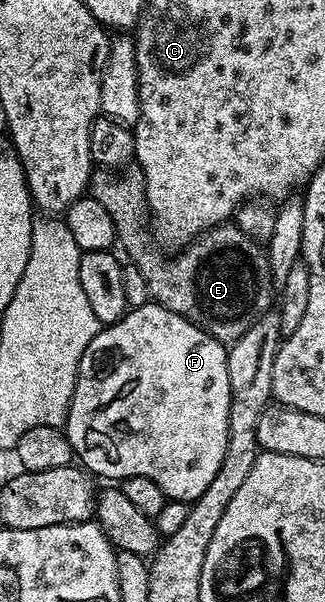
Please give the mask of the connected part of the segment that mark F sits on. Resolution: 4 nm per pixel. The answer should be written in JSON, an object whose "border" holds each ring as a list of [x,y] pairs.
{"border":[[[146,300],[143,306],[138,306],[135,310],[134,307],[127,309],[118,322],[103,325],[92,340],[92,344],[88,344],[88,348],[90,352],[122,352],[122,376],[124,378],[132,378],[132,396],[124,396],[122,398],[122,406],[116,410],[116,414],[114,414],[114,410],[110,410],[112,414],[110,414],[110,418],[102,420],[102,426],[98,428],[100,432],[96,432],[94,436],[92,434],[90,436],[80,434],[80,446],[74,450],[77,461],[91,475],[99,474],[102,478],[145,480],[159,486],[166,493],[167,499],[193,504],[202,495],[204,488],[208,488],[208,484],[212,484],[213,478],[216,477],[216,472],[220,472],[220,463],[224,461],[224,452],[228,448],[230,385],[228,384],[228,360],[226,359],[227,347],[220,340],[213,338],[208,332],[204,332],[204,328],[192,324],[192,320],[188,320],[168,308],[164,308],[159,302]]]}

